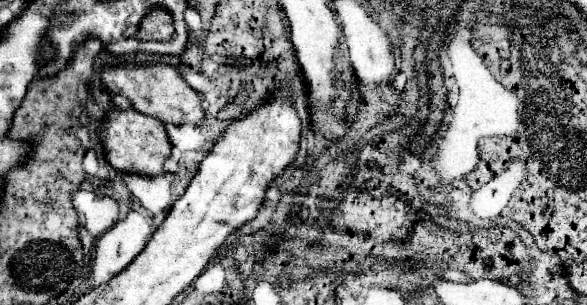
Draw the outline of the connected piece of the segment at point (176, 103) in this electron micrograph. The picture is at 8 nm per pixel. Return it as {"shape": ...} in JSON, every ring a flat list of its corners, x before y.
{"shape":[[118,64,102,66,102,84,116,94,122,94,130,104,164,124,200,124,204,120,204,110,200,106,200,96,182,80,176,68,166,64]]}

